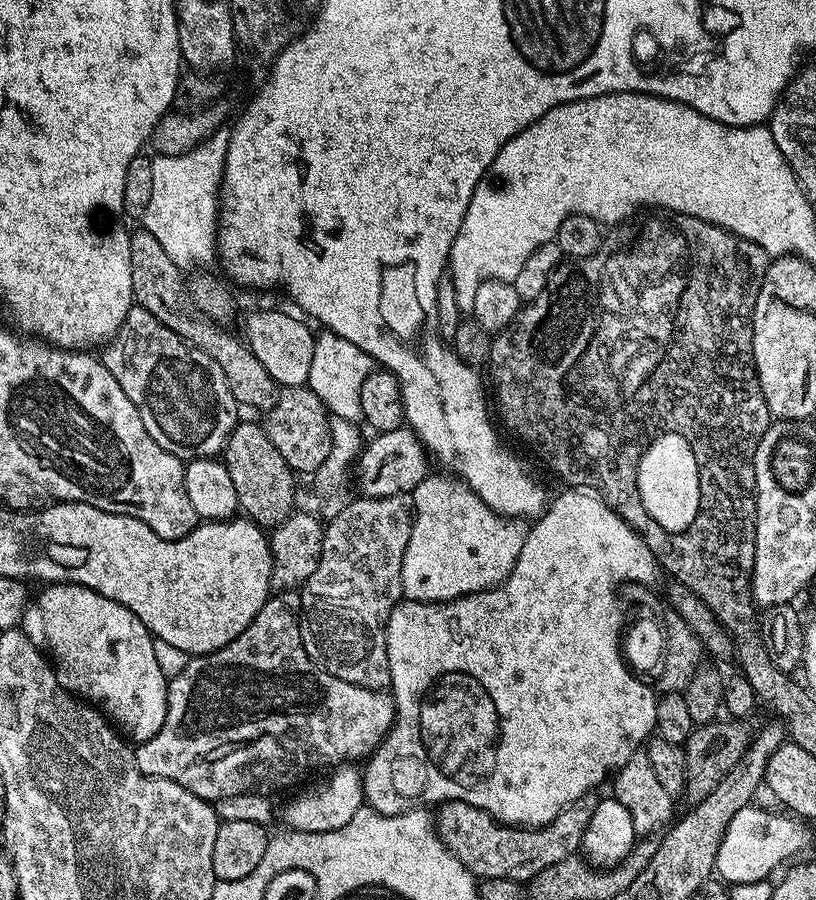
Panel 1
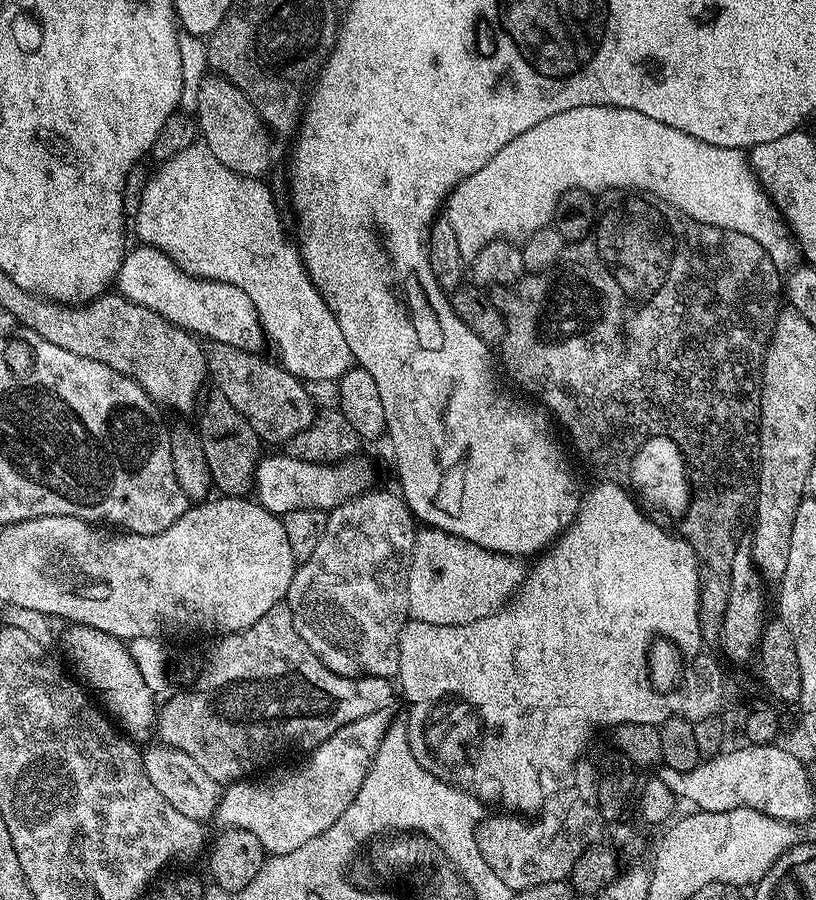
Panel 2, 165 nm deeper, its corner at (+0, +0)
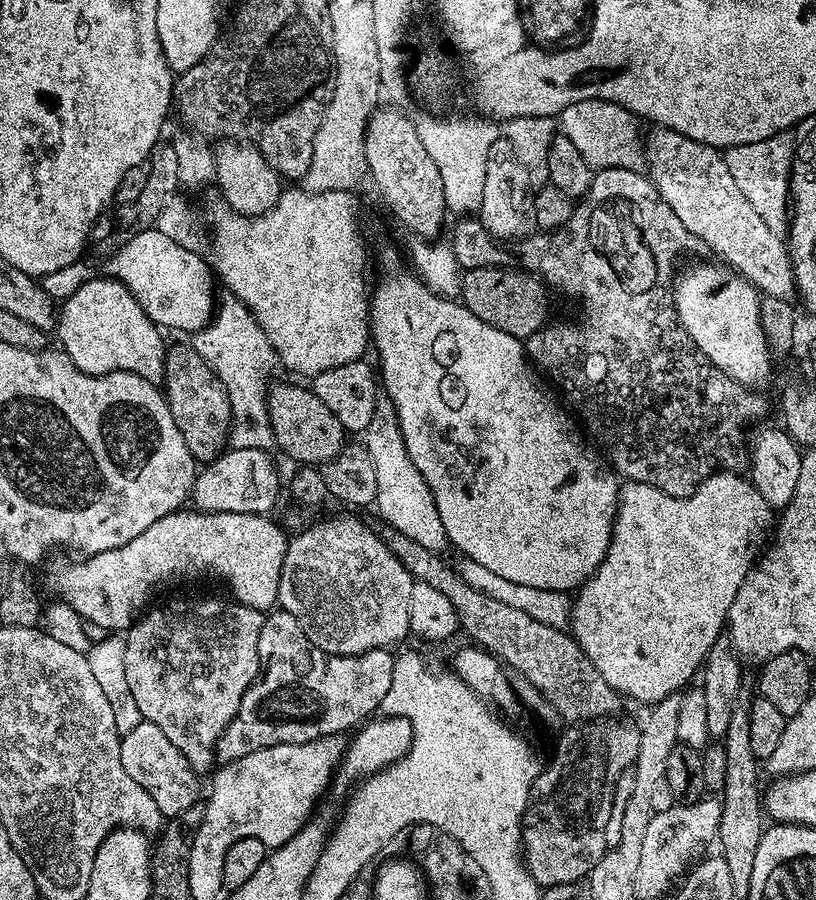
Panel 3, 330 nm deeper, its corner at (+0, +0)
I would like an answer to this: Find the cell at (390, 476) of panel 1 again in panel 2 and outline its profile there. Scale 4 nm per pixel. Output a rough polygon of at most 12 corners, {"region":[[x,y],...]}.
{"region":[[265,455],[254,499],[267,512],[331,510],[373,487],[372,464]]}

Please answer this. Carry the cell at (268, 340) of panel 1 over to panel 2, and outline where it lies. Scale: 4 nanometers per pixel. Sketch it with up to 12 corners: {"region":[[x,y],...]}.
{"region":[[136,246],[114,288],[213,343],[255,353],[258,310],[238,286],[197,280]]}

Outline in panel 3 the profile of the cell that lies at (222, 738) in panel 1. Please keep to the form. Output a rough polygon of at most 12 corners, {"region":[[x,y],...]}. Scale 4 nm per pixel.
{"region":[[283,610],[217,761],[355,729],[386,698],[386,648],[332,656]]}

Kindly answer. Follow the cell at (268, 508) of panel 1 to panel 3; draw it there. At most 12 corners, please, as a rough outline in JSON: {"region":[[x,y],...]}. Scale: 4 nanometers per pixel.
{"region":[[191,343],[167,345],[162,391],[186,446],[229,447],[226,386]]}

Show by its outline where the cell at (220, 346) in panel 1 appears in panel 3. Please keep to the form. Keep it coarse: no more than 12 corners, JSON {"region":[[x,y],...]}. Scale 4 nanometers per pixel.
{"region":[[272,384],[275,447],[323,466],[346,447],[342,422],[300,384]]}

